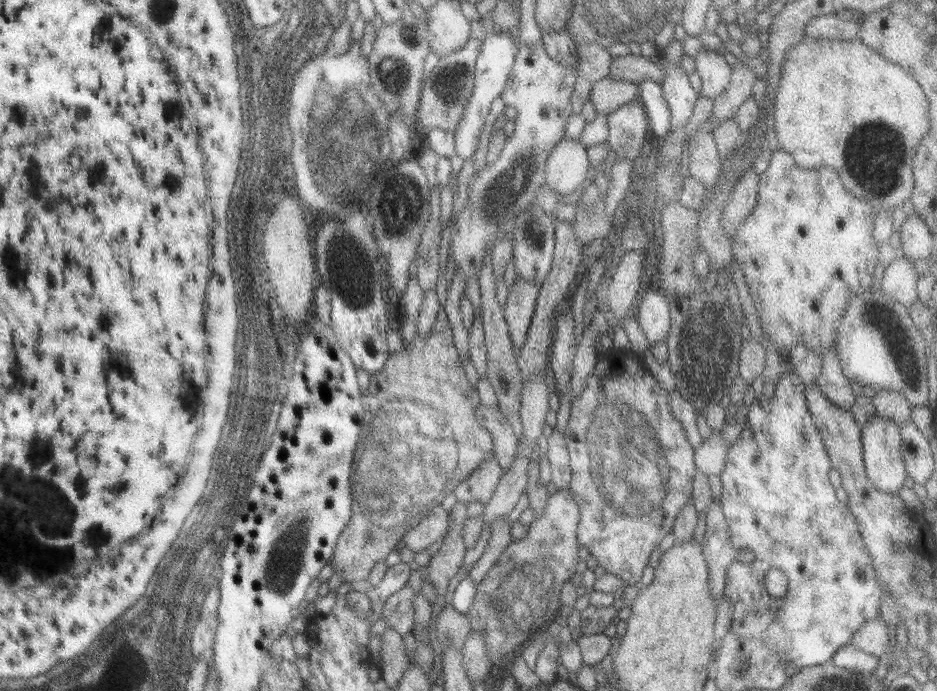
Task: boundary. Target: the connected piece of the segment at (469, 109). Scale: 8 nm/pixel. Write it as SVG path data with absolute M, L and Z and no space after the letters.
M489 32L479 45L479 53L474 63L473 88L471 96L467 99L465 110L461 113L461 119L457 122L454 136L454 155L461 160L469 160L474 156L477 149L478 137L485 122L485 116L489 110L489 104L493 99L500 96L505 83L508 81L510 70L514 64L517 52L517 44L509 39L508 33Z

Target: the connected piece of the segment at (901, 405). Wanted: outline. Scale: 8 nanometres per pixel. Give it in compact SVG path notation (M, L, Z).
M877 391L872 396L875 417L881 417L896 425L910 420L912 406L899 391Z

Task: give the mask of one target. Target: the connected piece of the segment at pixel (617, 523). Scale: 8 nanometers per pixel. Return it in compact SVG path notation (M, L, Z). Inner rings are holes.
M615 350L615 356L598 357L594 370L587 376L583 391L579 395L571 399L569 417L565 429L563 430L563 438L565 438L565 448L567 450L568 466L570 468L570 482L567 490L573 496L574 504L578 507L578 524L576 525L576 542L581 548L585 548L587 553L597 561L597 565L610 575L616 576L626 585L638 585L641 573L648 568L648 557L651 551L658 546L658 543L672 531L672 525L679 510L691 498L692 479L695 472L693 463L693 447L685 438L685 432L681 428L681 424L675 420L675 416L671 416L669 412L668 401L665 401L666 390L661 387L653 377L649 376L649 371L643 368L643 364L639 362L639 358L635 356L627 356L627 352L623 350Z

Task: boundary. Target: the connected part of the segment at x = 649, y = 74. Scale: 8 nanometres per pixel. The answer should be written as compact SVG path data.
M640 55L619 56L610 60L608 78L633 84L651 80L660 83L664 74L661 64L653 64Z

